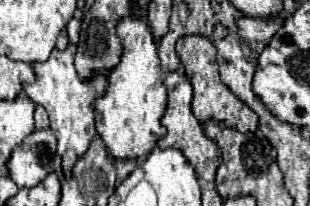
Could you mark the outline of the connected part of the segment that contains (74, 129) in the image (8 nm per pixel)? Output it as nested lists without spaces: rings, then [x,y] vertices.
[[[74,45],[68,49],[58,51],[54,49],[44,63],[34,63],[36,83],[26,85],[24,93],[30,97],[32,103],[42,105],[50,117],[50,129],[58,139],[58,153],[62,157],[62,171],[70,177],[74,163],[88,151],[90,141],[96,137],[94,129],[94,101],[106,93],[108,79],[104,75],[94,75],[88,81],[82,81],[74,69]]]

